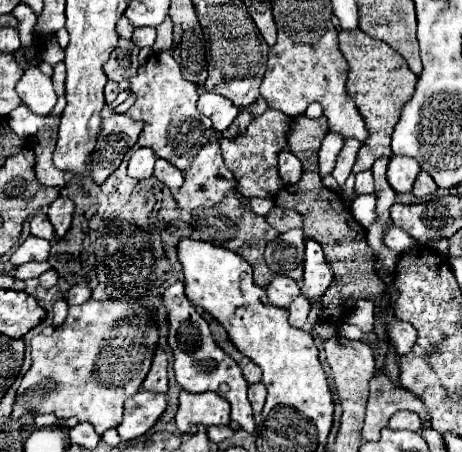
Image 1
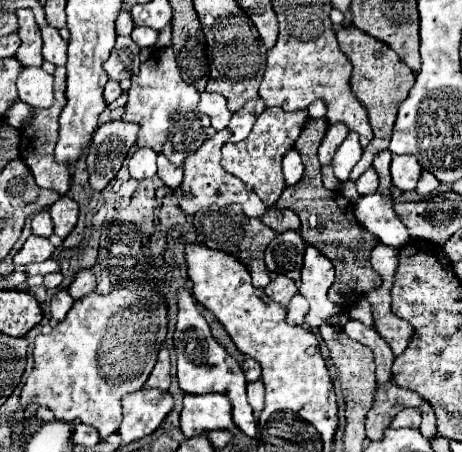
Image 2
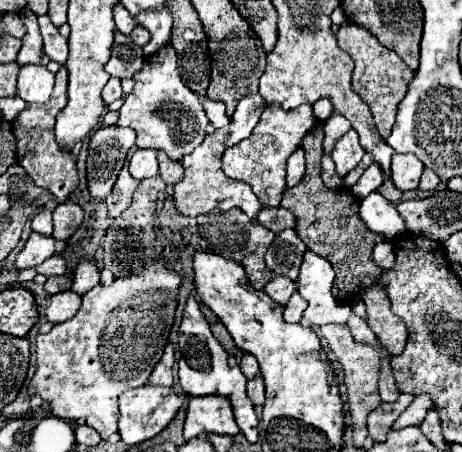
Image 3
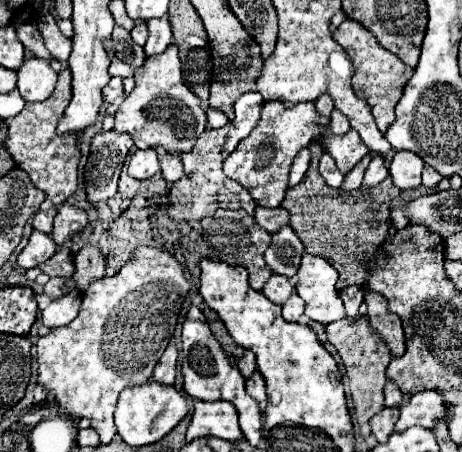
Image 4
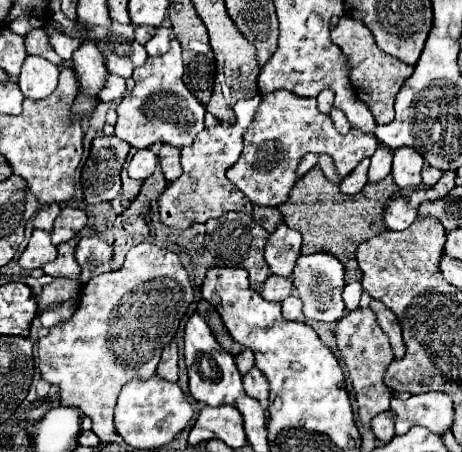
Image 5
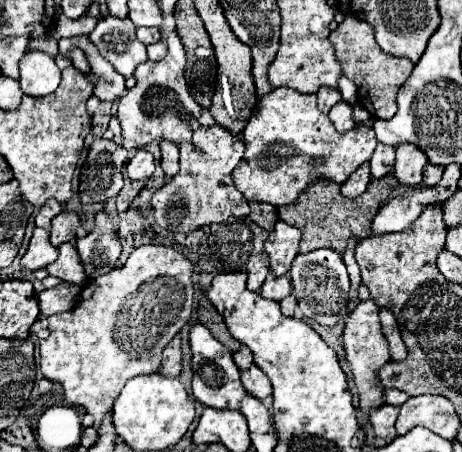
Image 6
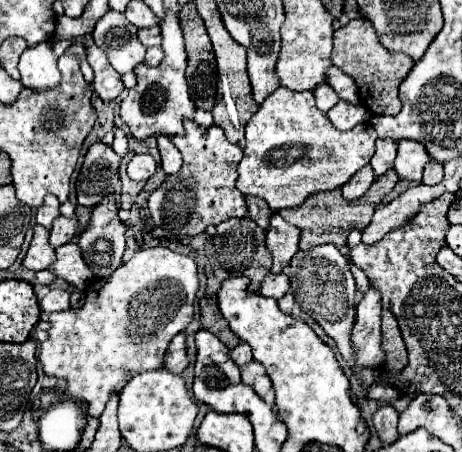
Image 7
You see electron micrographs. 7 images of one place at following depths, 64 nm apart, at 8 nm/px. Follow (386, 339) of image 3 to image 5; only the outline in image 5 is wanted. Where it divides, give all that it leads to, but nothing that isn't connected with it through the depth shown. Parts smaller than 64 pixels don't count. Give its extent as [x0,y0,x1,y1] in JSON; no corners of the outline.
[370,300,406,358]

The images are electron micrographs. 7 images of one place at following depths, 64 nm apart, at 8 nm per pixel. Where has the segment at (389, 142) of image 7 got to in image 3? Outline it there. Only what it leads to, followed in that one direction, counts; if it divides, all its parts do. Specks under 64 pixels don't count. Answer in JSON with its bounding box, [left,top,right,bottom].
[352,162,384,198]

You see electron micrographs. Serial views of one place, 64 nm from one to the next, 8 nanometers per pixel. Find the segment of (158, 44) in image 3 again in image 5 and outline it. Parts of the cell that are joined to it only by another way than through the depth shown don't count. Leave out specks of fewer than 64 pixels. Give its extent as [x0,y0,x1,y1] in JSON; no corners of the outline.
[146,26,170,56]

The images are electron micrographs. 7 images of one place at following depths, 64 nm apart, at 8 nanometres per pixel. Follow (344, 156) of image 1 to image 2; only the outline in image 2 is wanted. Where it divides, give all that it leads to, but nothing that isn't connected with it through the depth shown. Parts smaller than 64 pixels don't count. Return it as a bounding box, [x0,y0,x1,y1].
[332,132,362,182]

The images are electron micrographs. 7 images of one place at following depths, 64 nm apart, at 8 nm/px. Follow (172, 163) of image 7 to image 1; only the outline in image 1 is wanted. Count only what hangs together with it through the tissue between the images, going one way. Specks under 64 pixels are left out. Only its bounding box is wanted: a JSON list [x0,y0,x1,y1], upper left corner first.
[154,158,184,192]

